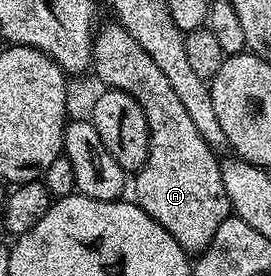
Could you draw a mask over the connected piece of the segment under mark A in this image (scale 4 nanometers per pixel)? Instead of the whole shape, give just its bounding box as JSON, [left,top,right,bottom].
[91,21,232,257]

